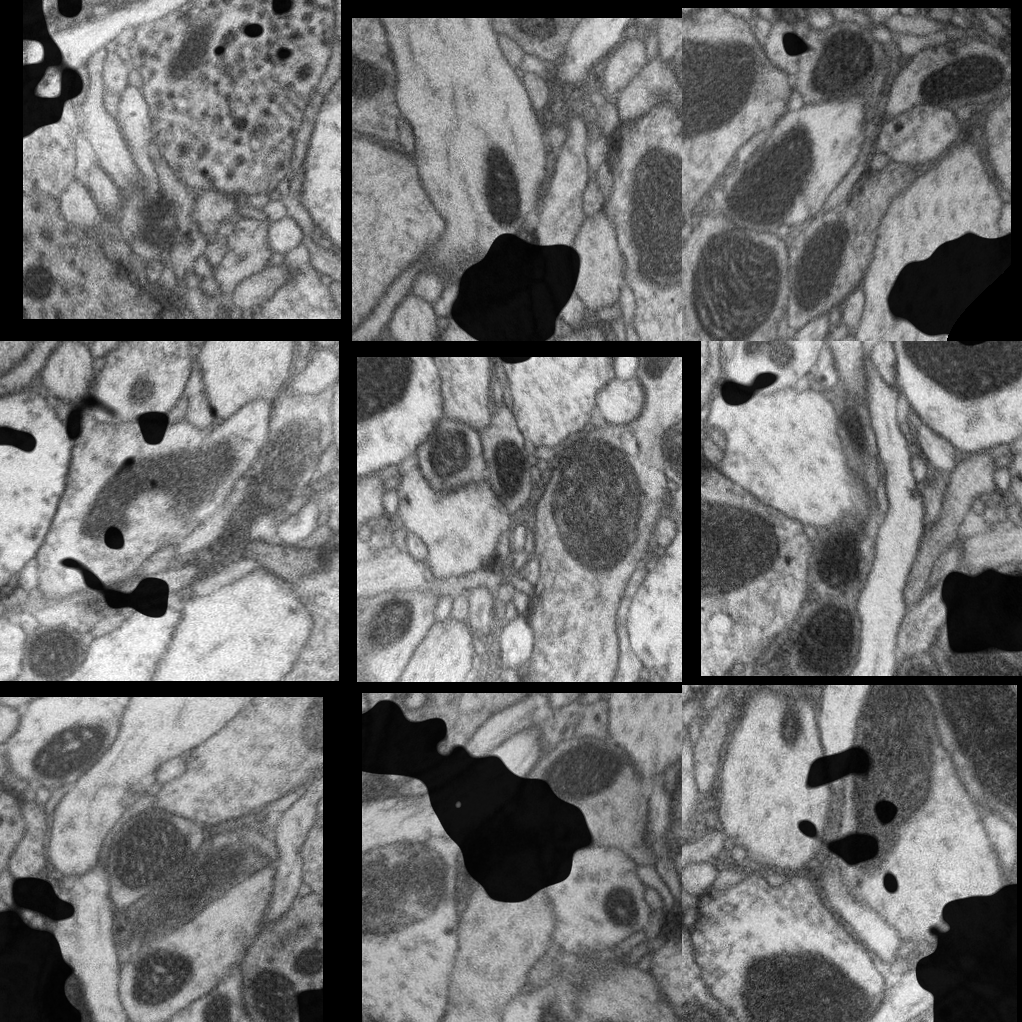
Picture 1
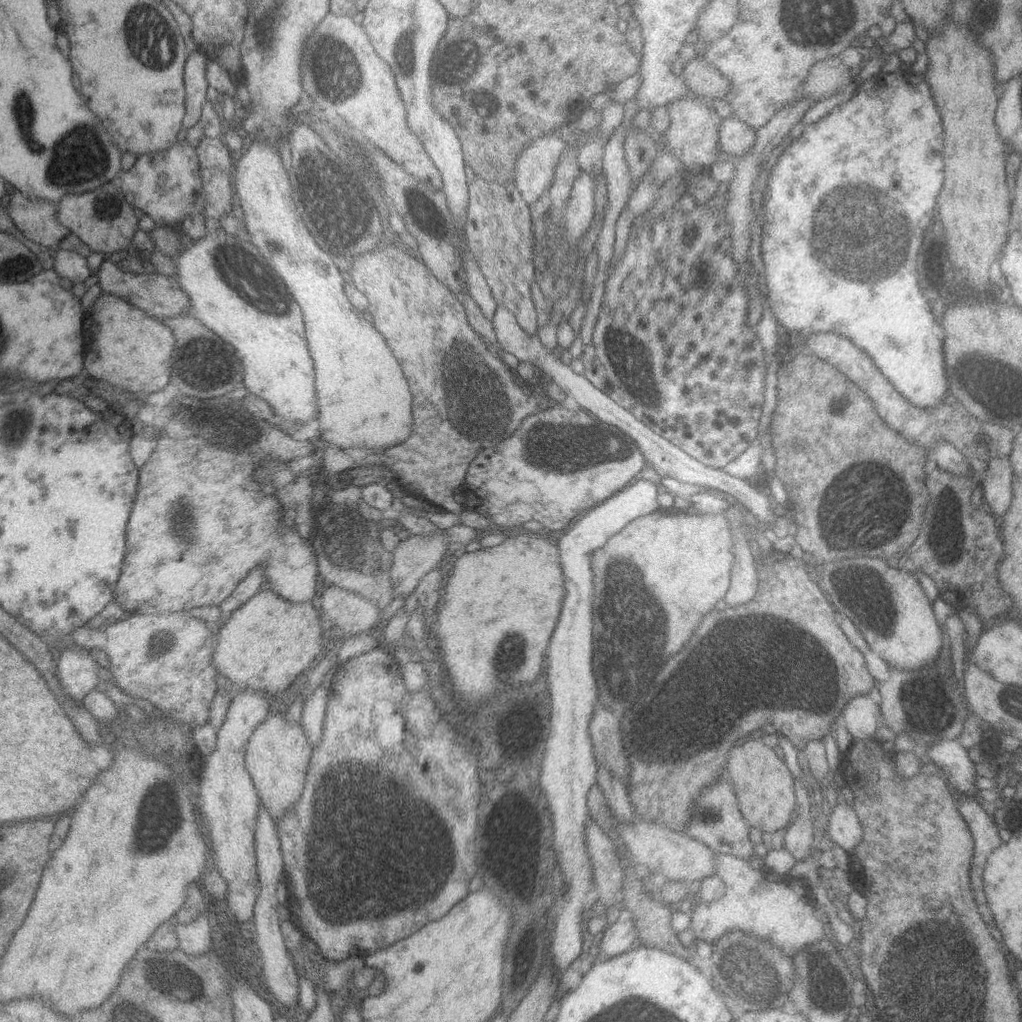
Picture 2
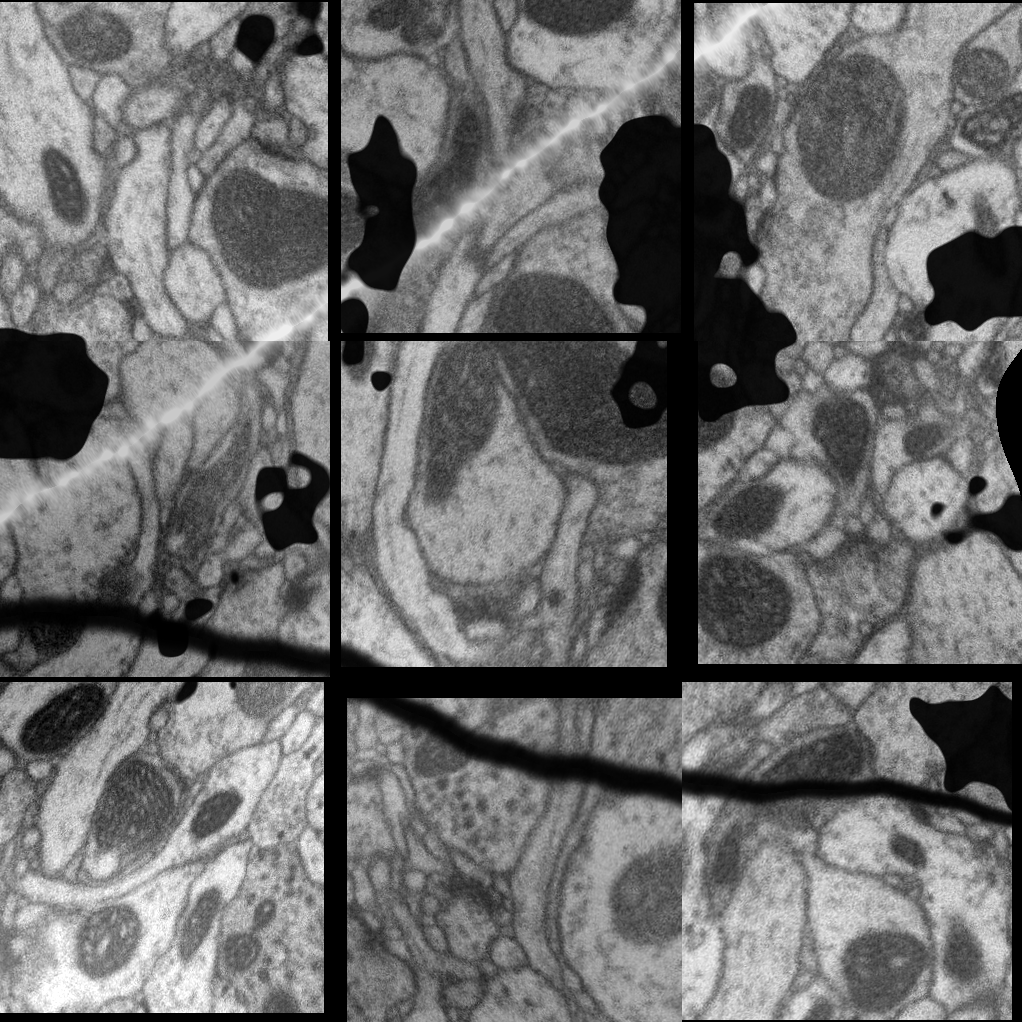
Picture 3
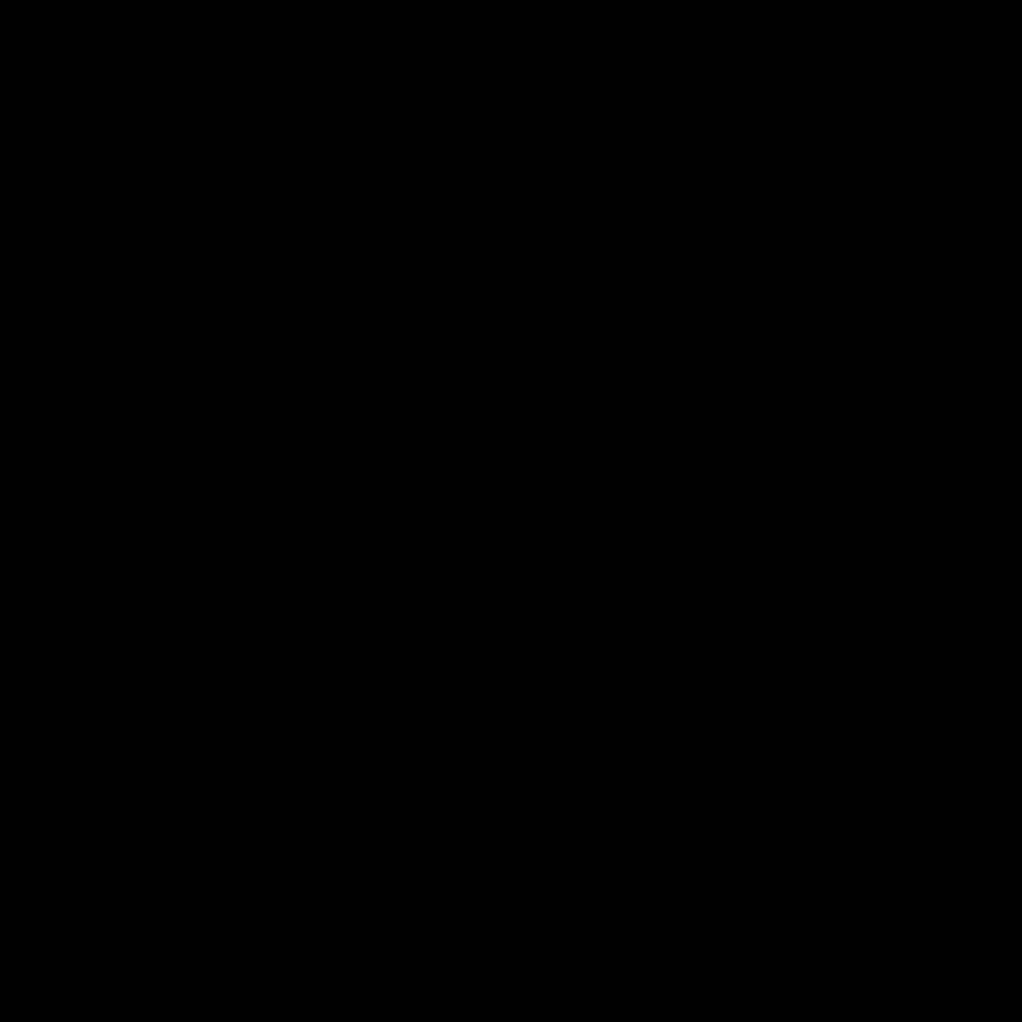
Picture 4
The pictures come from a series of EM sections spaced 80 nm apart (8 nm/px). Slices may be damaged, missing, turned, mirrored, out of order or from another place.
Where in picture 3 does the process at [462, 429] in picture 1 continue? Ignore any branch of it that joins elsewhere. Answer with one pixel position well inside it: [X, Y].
[666, 101]

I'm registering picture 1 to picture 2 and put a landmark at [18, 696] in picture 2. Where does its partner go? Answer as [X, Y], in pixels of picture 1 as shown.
[357, 274]

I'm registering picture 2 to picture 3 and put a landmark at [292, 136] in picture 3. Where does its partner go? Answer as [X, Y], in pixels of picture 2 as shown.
[370, 972]

